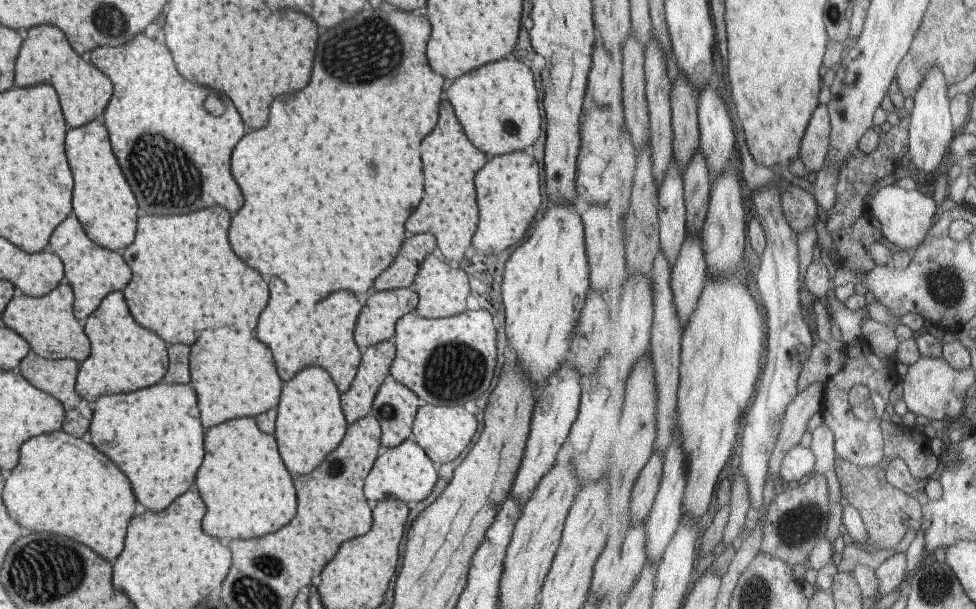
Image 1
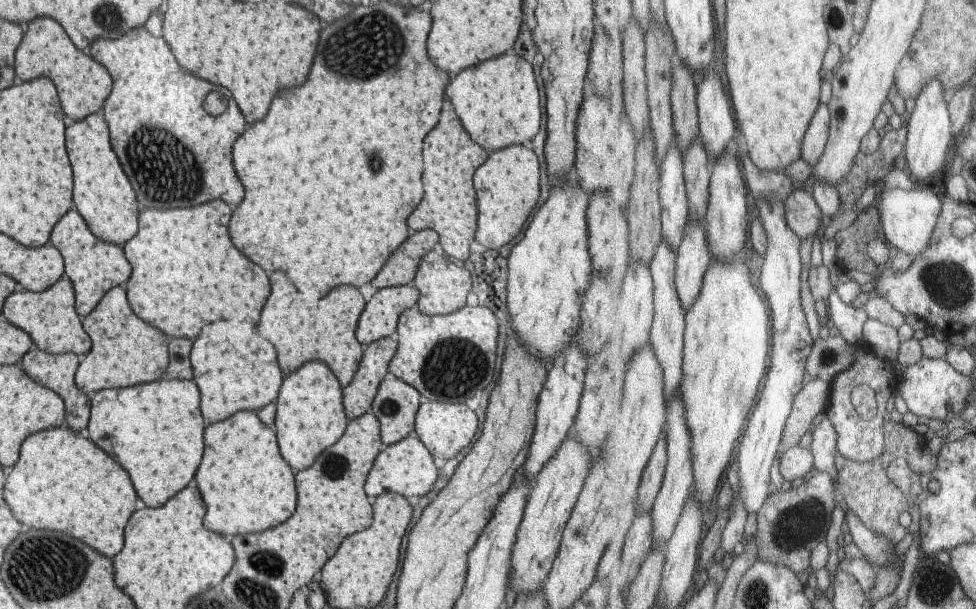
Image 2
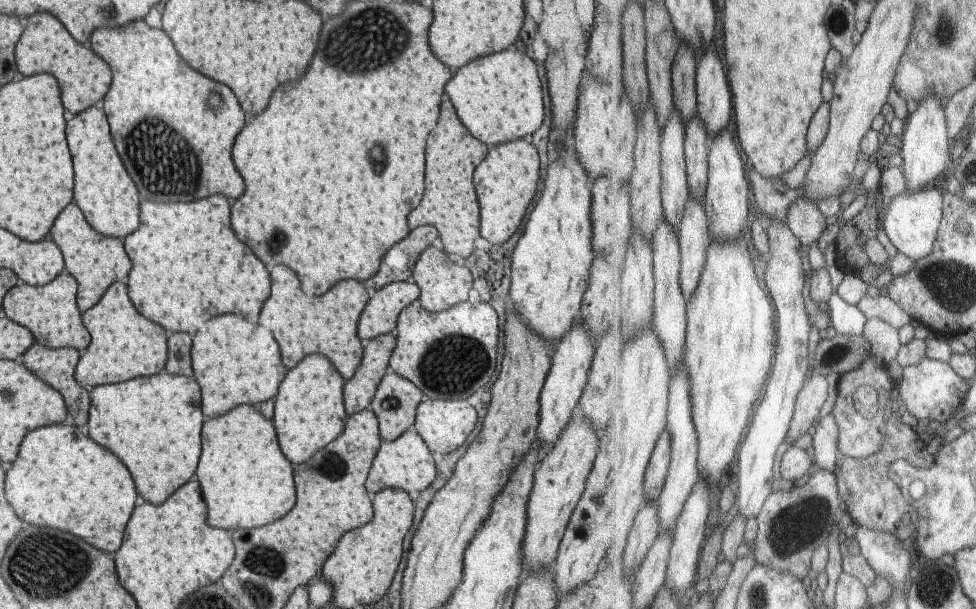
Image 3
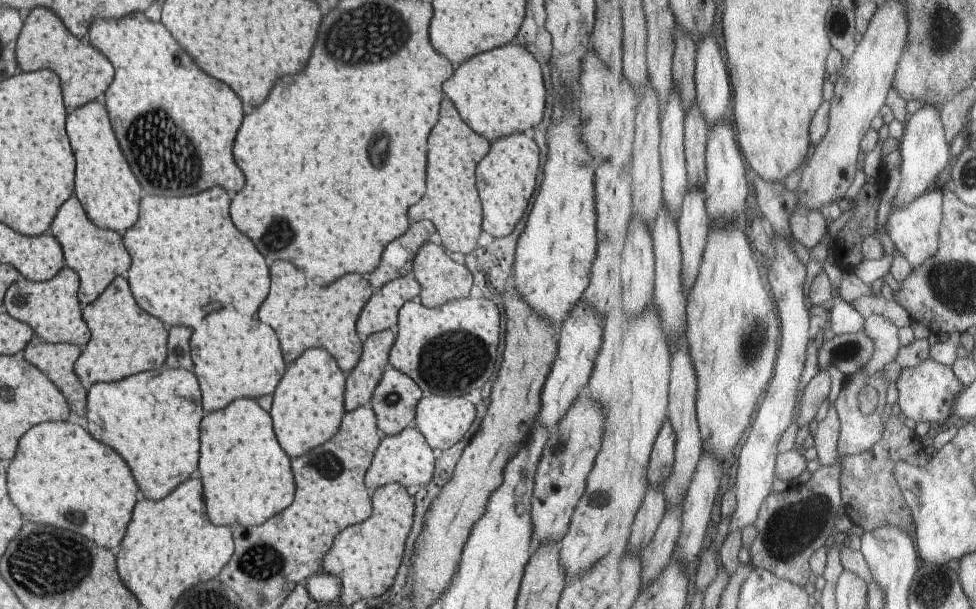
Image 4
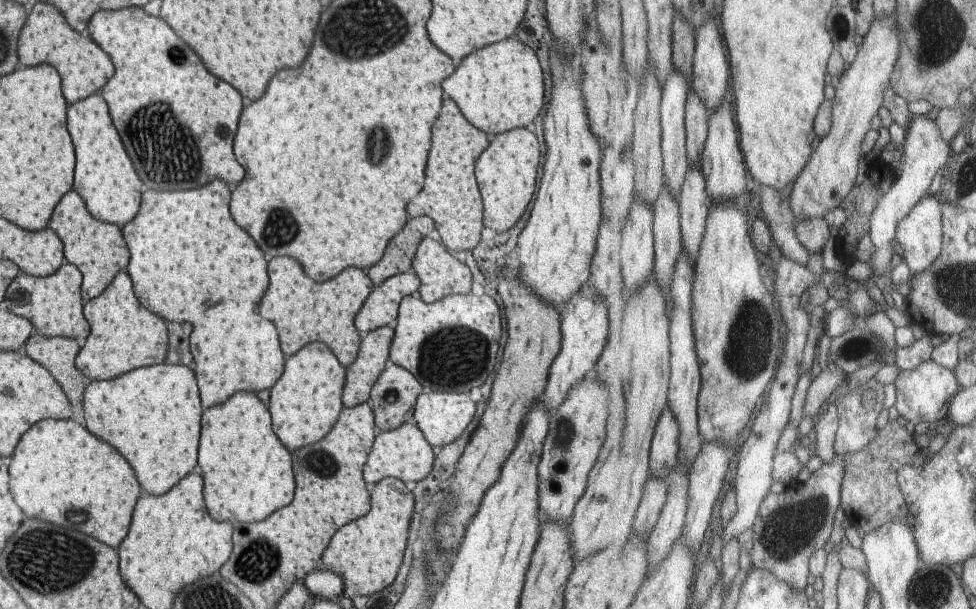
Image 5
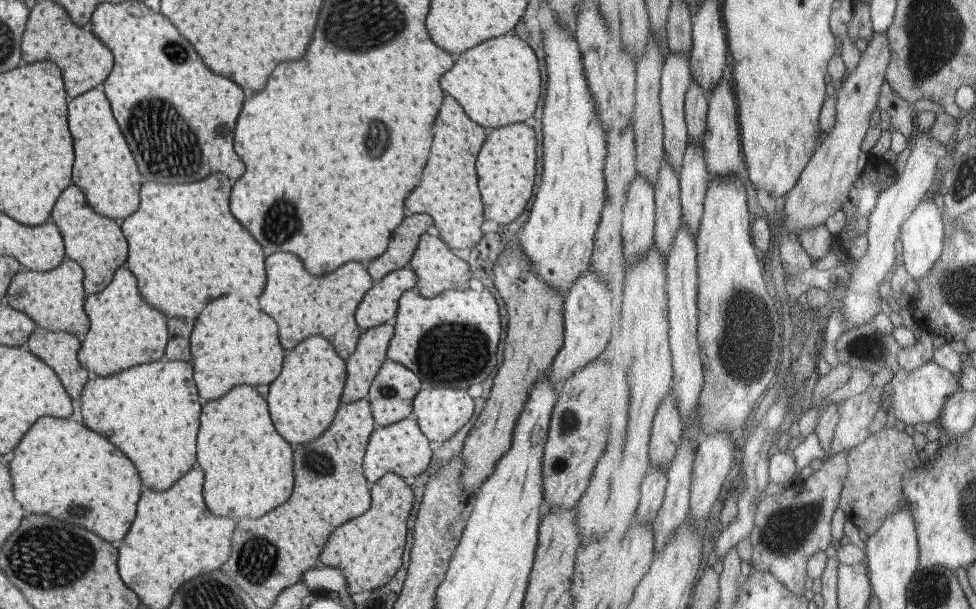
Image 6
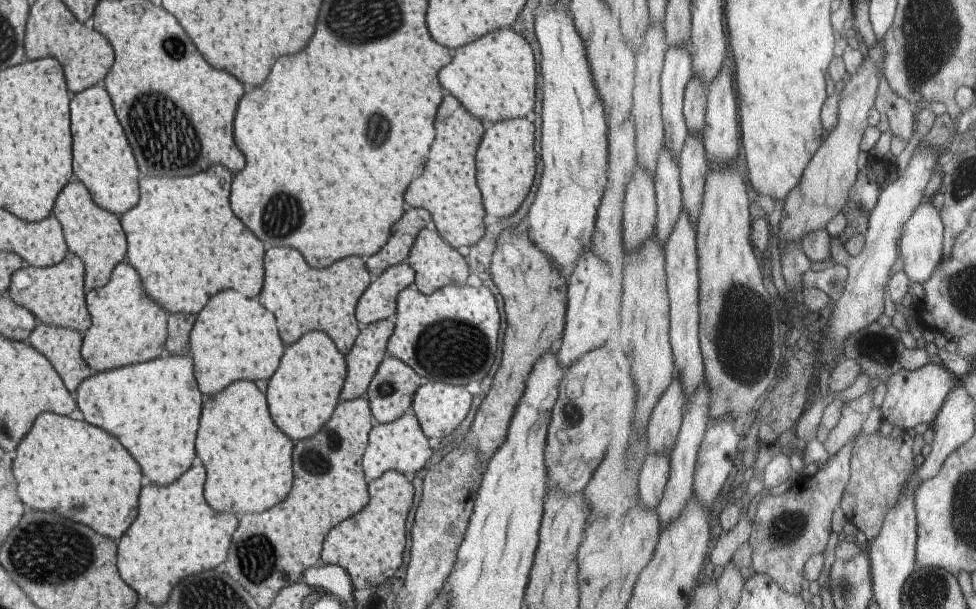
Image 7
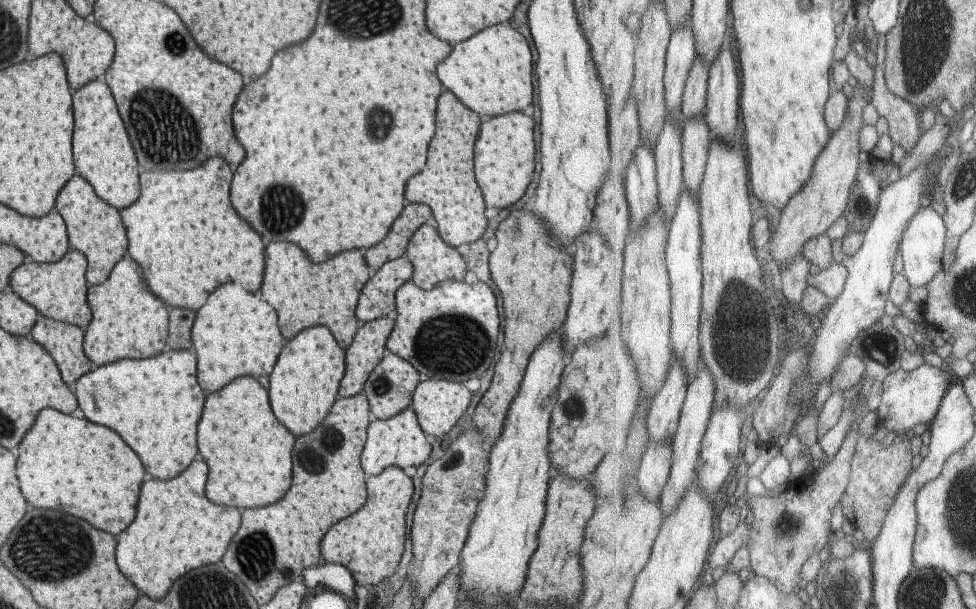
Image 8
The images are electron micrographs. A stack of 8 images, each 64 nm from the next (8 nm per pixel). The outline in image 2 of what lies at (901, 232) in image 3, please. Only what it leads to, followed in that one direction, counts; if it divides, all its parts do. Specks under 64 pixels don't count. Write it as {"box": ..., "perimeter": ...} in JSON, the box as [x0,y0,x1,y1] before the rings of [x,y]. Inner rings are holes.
{"box":[878,185,945,257],"perimeter":[[[919,185],[915,190],[903,188],[887,190],[887,188],[883,188],[881,196],[879,196],[878,207],[885,238],[898,250],[903,250],[907,254],[917,257],[923,250],[927,250],[931,244],[935,228],[937,228],[942,217],[945,199],[924,185]]]}

